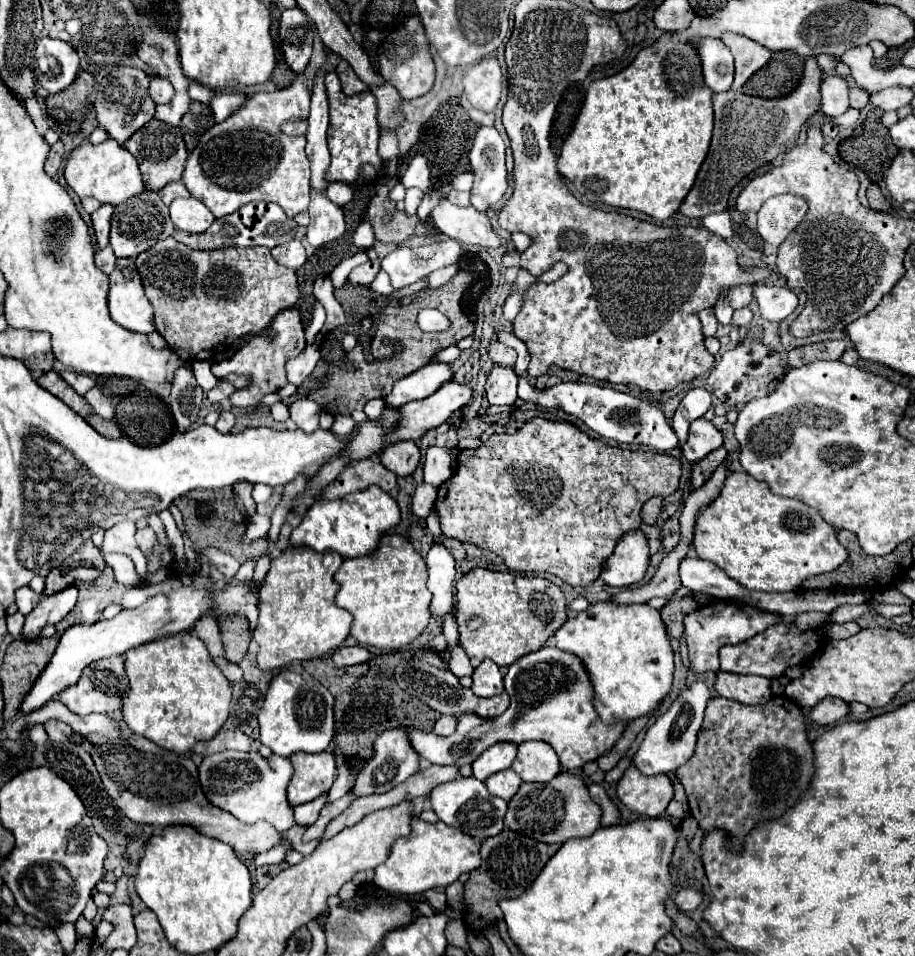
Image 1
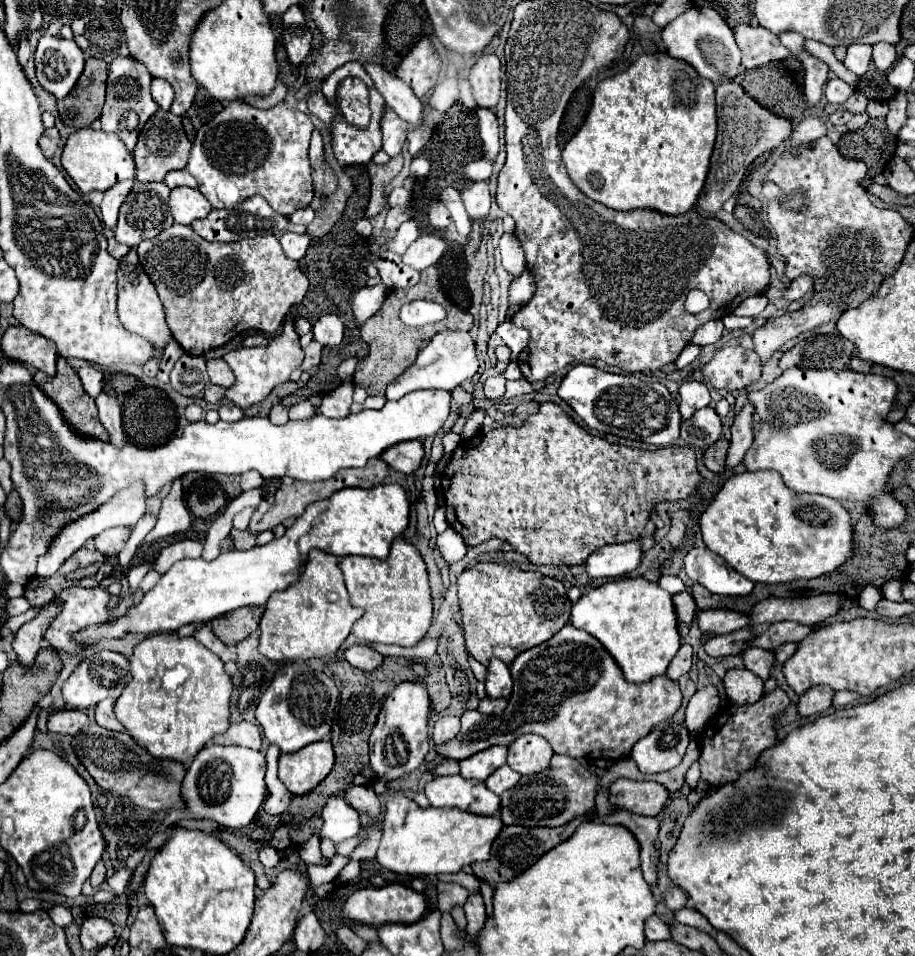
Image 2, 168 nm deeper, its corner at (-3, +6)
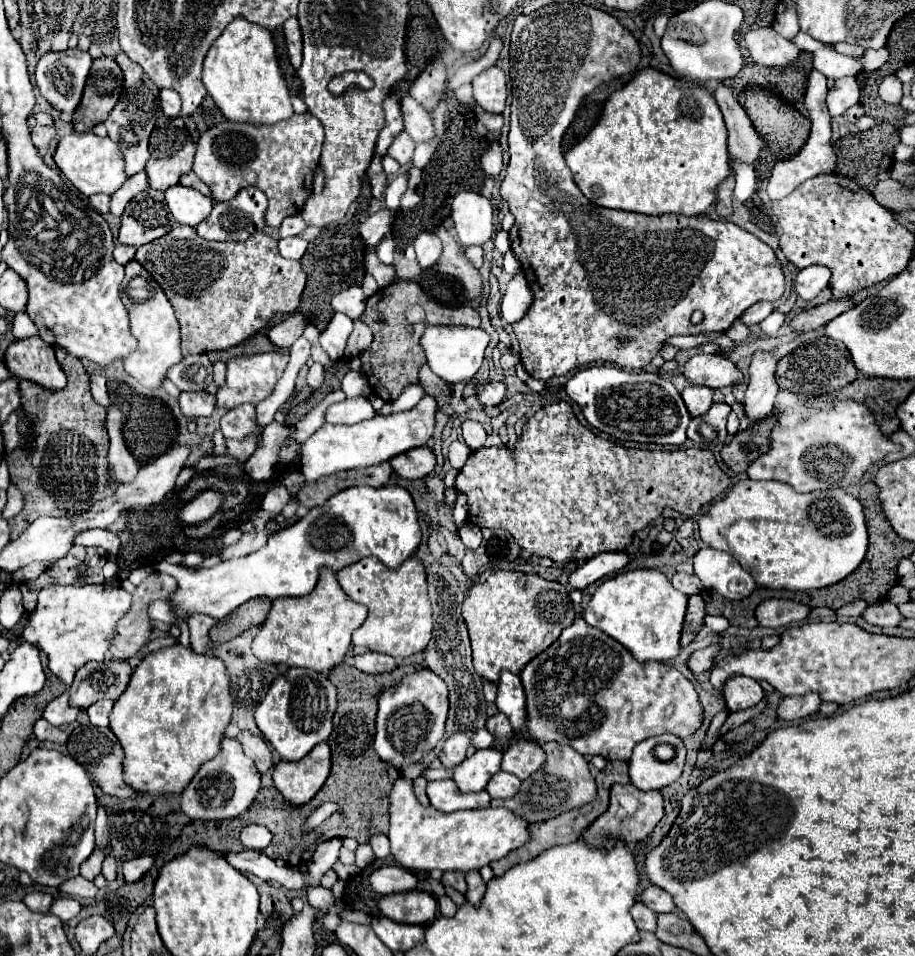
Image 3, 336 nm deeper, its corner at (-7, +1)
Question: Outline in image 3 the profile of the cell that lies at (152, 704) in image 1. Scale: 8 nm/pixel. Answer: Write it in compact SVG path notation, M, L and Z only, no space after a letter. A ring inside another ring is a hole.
M179 643L145 655L135 667L125 693L115 701L109 713L109 727L125 753L125 783L137 793L149 795L153 799L165 795L181 795L195 777L197 769L219 753L221 739L231 721L231 705L229 677L223 661L217 657L197 655L193 649L187 649Z

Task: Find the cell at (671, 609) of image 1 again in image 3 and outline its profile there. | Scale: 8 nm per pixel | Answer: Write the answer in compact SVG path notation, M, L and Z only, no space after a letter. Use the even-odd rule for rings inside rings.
M691 595L689 597L689 605L687 605L687 615L685 615L685 623L683 623L683 631L681 631L681 645L689 645L701 625L703 625L703 617L705 617L705 603L703 603L703 597L701 595Z

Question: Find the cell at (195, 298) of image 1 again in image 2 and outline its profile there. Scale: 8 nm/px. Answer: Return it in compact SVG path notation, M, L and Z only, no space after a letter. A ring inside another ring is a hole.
M173 224L151 240L143 240L137 248L139 262L151 282L155 284L165 308L165 318L173 338L183 346L187 354L205 354L231 342L243 330L261 330L265 334L277 332L291 306L305 298L309 280L299 270L299 264L287 258L279 240L273 234L243 238L239 242L207 242L191 232L191 226Z

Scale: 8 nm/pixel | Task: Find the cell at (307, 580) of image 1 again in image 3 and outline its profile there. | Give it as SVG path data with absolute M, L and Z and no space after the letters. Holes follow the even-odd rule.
M323 569L313 593L309 593L305 597L279 597L273 601L273 607L271 607L265 623L259 627L259 633L253 639L253 653L261 661L267 661L273 665L283 663L287 667L305 667L305 669L313 669L313 671L329 671L343 661L343 657L351 645L351 633L359 625L363 625L365 619L367 619L367 607L345 597L343 589L339 589L339 583L335 579L335 571Z

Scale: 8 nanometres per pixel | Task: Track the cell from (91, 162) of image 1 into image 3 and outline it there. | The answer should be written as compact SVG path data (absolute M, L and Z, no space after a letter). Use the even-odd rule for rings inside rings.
M93 131L65 135L57 145L53 161L61 169L61 173L87 197L95 193L113 195L127 179L119 145L115 145L115 141L111 141L109 137L97 137Z

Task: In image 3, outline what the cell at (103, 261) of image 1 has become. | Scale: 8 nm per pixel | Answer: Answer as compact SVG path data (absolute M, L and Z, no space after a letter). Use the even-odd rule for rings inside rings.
M117 243L115 245L115 261L121 263L121 265L127 265L135 257L135 251L137 251L135 247L127 247L127 245Z

